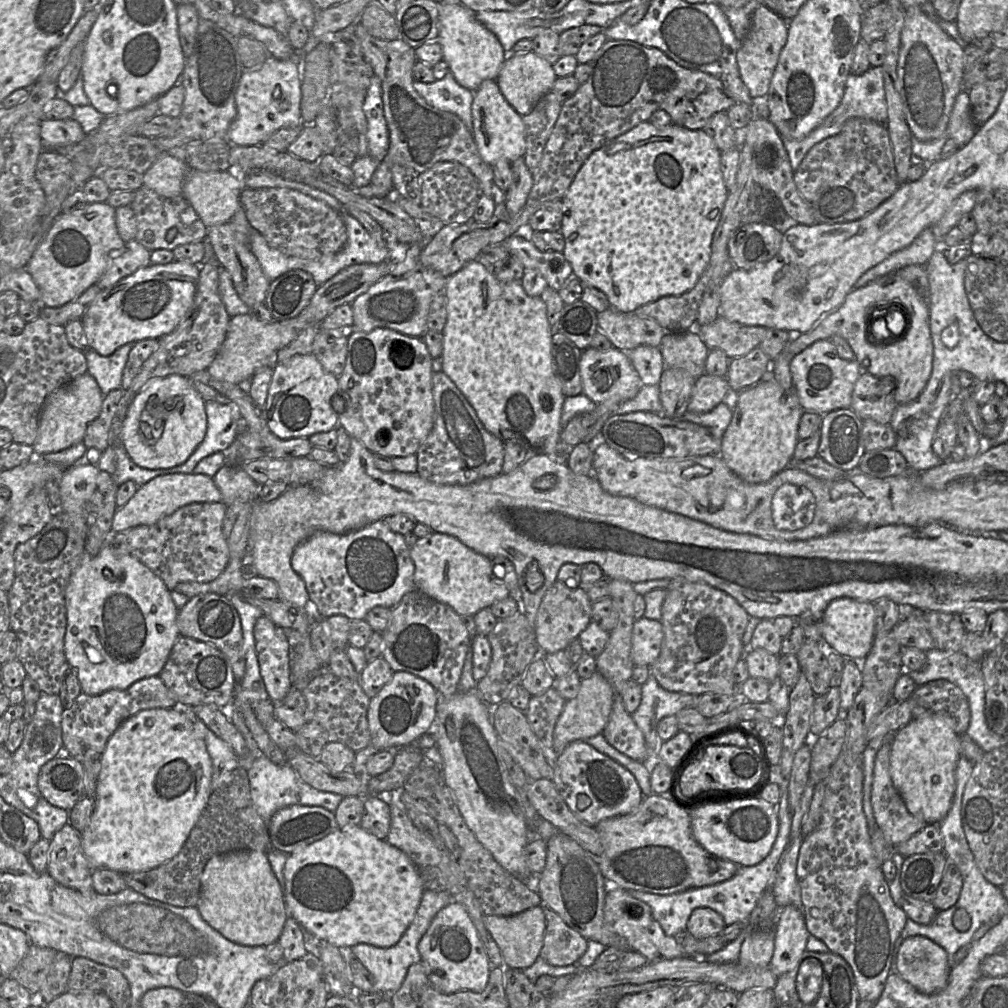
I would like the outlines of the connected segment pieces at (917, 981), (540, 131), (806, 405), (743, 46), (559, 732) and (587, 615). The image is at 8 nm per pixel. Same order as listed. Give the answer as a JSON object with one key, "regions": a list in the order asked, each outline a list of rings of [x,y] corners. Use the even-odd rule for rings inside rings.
{"regions":[[[[916,935],[902,942],[895,970],[916,990],[932,995],[946,987],[950,966],[941,946],[925,936]]],[[[553,91],[547,93],[533,110],[523,116],[525,125],[525,164],[533,173],[539,166],[544,148],[560,114],[563,100]]],[[[819,340],[793,357],[790,371],[804,410],[824,416],[832,411],[851,407],[854,386],[864,370],[856,360],[840,358],[830,340]]],[[[759,6],[751,16],[751,27],[740,43],[737,65],[741,79],[747,86],[752,98],[766,96],[773,77],[780,52],[787,42],[788,21],[768,7]]],[[[597,671],[580,681],[579,690],[574,698],[565,701],[553,732],[553,747],[560,755],[565,747],[574,741],[585,740],[602,733],[606,726],[614,700],[614,690],[610,683]]],[[[556,581],[544,594],[537,609],[534,633],[541,654],[555,653],[565,648],[584,631],[592,621],[592,601],[585,588],[568,588]]]]}

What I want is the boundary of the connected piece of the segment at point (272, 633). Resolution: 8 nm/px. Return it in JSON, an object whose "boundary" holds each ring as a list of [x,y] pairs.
{"boundary":[[[262,615],[255,623],[253,634],[260,675],[268,699],[275,704],[280,702],[292,687],[290,646],[286,632]]]}

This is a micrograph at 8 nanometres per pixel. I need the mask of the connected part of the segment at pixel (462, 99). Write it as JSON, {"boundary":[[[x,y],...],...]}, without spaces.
{"boundary":[[[450,71],[442,79],[435,80],[431,83],[414,80],[413,88],[428,105],[457,115],[473,134],[472,103],[474,92],[460,86]]]}

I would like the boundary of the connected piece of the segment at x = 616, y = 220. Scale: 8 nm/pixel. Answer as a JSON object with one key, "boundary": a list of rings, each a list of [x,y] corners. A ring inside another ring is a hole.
{"boundary":[[[650,121],[643,122],[594,151],[578,171],[562,199],[564,216],[560,232],[565,239],[562,253],[572,266],[573,277],[578,278],[583,285],[592,286],[605,293],[610,306],[618,312],[632,313],[641,306],[662,297],[685,294],[696,285],[709,264],[713,235],[719,224],[728,193],[721,170],[721,151],[703,129],[690,130],[673,123],[658,127]]]}

